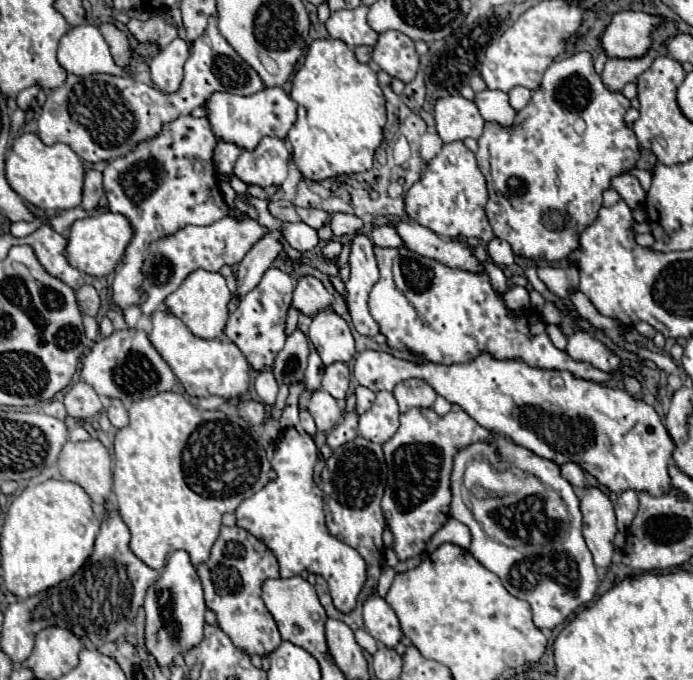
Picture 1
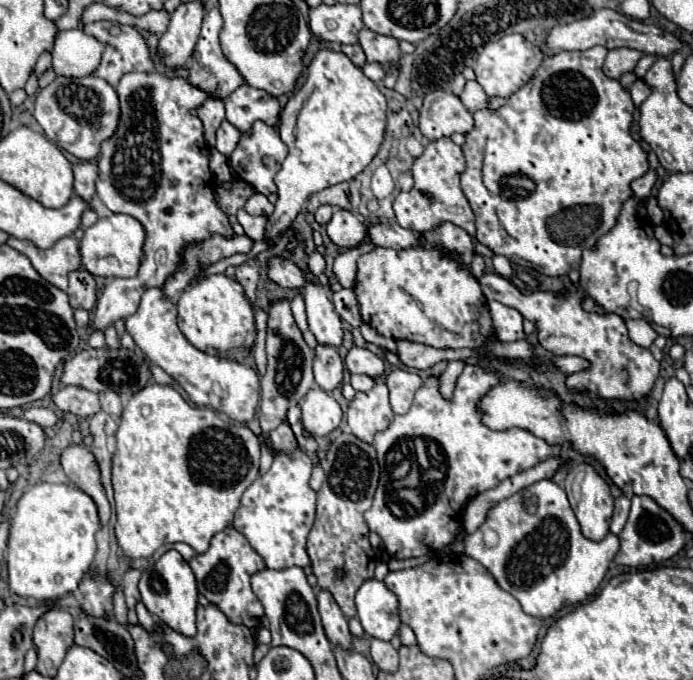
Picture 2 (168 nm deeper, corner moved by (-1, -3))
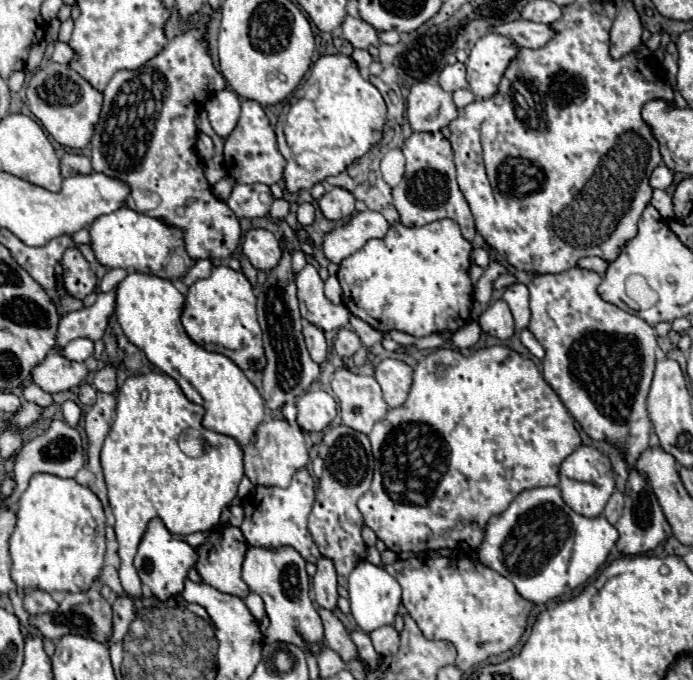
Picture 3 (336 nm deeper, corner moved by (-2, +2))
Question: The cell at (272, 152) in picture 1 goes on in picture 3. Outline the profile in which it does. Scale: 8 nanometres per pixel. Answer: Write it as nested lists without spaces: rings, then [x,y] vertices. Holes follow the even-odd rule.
[[[244,100],[242,102],[242,112],[238,118],[236,128],[224,142],[224,164],[228,174],[240,182],[240,184],[274,184],[282,182],[282,172],[284,172],[284,158],[278,152],[276,144],[276,134],[264,114],[264,108],[256,100]]]

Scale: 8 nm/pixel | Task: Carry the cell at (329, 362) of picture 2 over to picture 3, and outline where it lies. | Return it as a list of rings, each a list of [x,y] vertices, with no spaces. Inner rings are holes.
[[[304,322],[304,328],[302,328],[302,334],[304,334],[304,340],[306,340],[306,348],[312,356],[312,360],[316,360],[318,364],[326,360],[328,356],[328,346],[326,346],[326,338],[324,338],[324,332],[310,324],[310,322]]]

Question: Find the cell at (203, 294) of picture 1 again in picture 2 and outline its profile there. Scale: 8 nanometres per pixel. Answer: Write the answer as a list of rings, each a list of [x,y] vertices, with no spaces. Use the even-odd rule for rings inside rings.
[[[209,275],[189,285],[181,293],[177,309],[181,333],[201,351],[229,351],[233,347],[249,349],[255,343],[253,307],[245,299],[243,287],[227,275]]]

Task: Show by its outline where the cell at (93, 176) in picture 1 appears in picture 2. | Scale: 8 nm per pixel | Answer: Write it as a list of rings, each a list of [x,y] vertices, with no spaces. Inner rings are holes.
[[[79,163],[73,165],[75,173],[75,195],[83,201],[91,201],[95,195],[95,181],[97,181],[97,165],[95,163]]]

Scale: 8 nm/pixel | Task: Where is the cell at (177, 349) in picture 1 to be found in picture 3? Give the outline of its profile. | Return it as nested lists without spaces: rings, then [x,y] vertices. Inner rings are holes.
[[[130,272],[116,286],[114,314],[126,338],[138,346],[156,368],[174,378],[192,402],[204,406],[202,426],[234,438],[244,448],[254,442],[256,428],[266,416],[264,398],[230,358],[218,352],[208,352],[190,340],[180,322],[184,300],[186,298],[170,280],[154,274]]]

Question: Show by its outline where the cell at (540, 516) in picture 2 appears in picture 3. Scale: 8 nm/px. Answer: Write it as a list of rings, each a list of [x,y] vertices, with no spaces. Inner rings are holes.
[[[540,486],[516,496],[516,500],[508,506],[506,512],[494,516],[488,522],[486,540],[478,548],[478,560],[488,568],[496,570],[498,574],[502,574],[504,578],[512,580],[520,596],[524,596],[534,604],[544,604],[588,582],[598,572],[598,568],[606,562],[610,550],[616,544],[616,536],[618,536],[616,528],[608,520],[604,520],[604,516],[588,518],[576,514],[562,500],[558,486]]]

